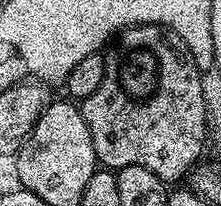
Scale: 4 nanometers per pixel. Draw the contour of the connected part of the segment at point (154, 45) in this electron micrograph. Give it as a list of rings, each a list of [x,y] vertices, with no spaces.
[[[160,25],[126,27],[120,35],[116,36],[115,42],[108,48],[105,55],[105,72],[103,73],[103,81],[99,84],[99,89],[95,89],[95,93],[91,93],[91,97],[80,100],[79,103],[81,116],[87,121],[87,129],[91,133],[91,145],[97,154],[98,164],[105,169],[120,169],[127,165],[143,165],[143,169],[151,169],[151,173],[155,173],[155,177],[159,177],[166,185],[176,184],[173,183],[176,179],[184,180],[189,172],[197,166],[199,160],[204,156],[201,154],[205,151],[205,87],[201,84],[201,79],[203,79],[203,72],[198,69],[197,62],[194,61],[188,47],[176,35],[166,31]]]

